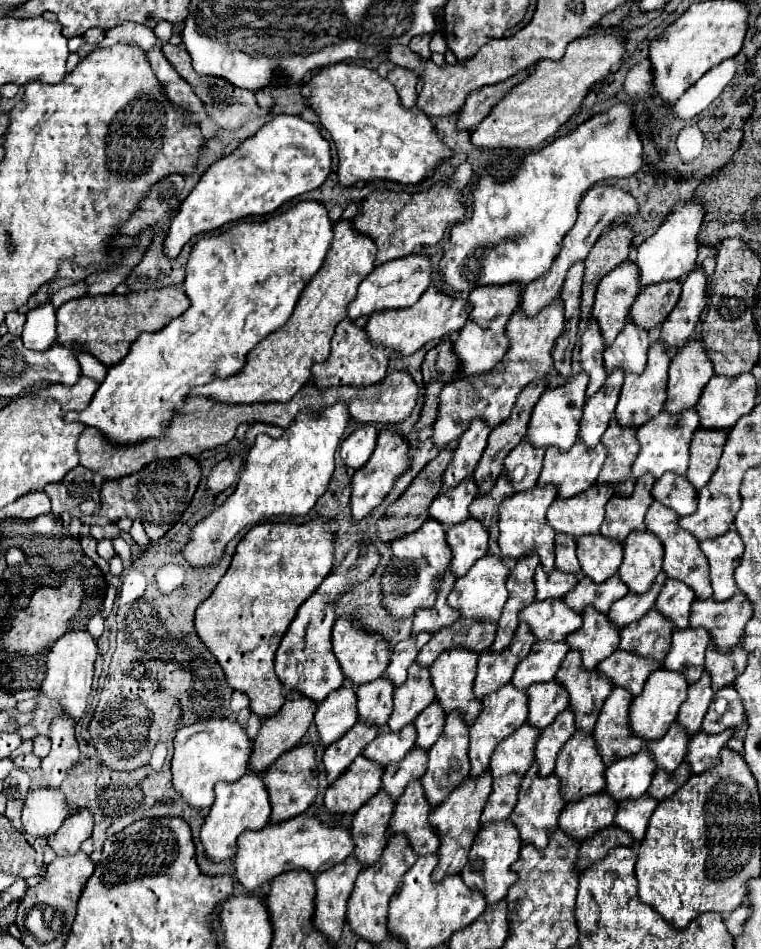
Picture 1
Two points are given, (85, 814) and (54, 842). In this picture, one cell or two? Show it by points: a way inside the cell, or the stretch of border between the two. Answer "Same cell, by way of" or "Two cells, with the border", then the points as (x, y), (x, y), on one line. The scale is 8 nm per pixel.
Same cell, by way of (72, 835)

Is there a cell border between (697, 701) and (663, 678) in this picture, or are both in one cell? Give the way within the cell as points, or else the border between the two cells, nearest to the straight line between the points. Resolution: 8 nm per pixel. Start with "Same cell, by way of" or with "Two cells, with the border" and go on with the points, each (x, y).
Two cells, with the border (676, 722), (679, 709), (681, 708), (681, 705), (687, 700), (689, 685)

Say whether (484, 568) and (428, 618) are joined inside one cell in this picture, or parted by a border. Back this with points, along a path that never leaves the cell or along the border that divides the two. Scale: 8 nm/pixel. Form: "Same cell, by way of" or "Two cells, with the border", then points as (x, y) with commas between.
Two cells, with the border (456, 579), (453, 590), (447, 597), (447, 603), (449, 607), (459, 611), (460, 618)

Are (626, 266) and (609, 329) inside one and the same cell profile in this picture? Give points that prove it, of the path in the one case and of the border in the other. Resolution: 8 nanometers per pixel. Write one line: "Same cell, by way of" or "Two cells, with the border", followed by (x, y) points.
Same cell, by way of (609, 295)

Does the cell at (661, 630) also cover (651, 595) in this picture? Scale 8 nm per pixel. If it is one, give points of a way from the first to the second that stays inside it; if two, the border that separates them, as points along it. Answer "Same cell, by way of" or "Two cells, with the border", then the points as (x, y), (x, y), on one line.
Two cells, with the border (620, 628), (629, 626), (631, 623), (638, 621), (639, 619), (641, 619), (641, 617), (643, 617), (643, 615), (646, 615), (652, 608), (654, 608)

